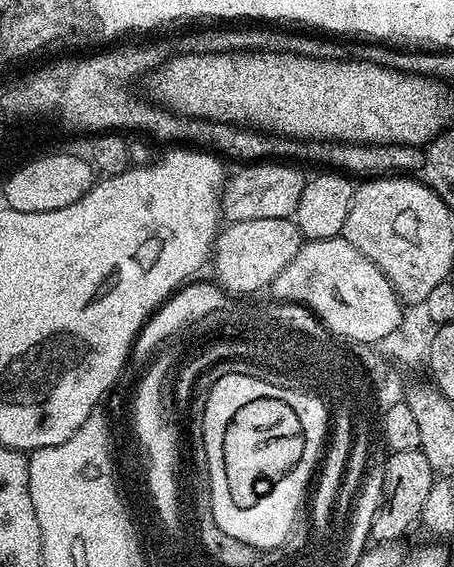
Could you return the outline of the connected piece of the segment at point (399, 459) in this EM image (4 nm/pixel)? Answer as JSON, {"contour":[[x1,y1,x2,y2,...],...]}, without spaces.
{"contour":[[422,449,414,450,397,450,388,453,385,473,382,475,383,492,381,491,381,505,375,513,375,519,372,522,372,530,370,541,375,544,383,544,379,542,395,542,411,525,418,523,423,516,423,506,429,497,429,492,437,483,437,475,435,469,429,464,429,460,425,460]]}

